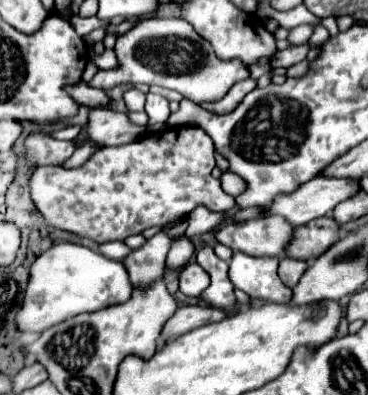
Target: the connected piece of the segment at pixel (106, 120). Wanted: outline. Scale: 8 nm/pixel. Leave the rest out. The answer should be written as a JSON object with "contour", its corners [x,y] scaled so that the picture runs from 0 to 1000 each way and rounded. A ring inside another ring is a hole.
{"contour":[[[277,273],[245,278],[239,339],[255,359],[277,370],[326,370],[386,344],[391,324],[348,309],[348,294],[329,284],[291,281]]]}

